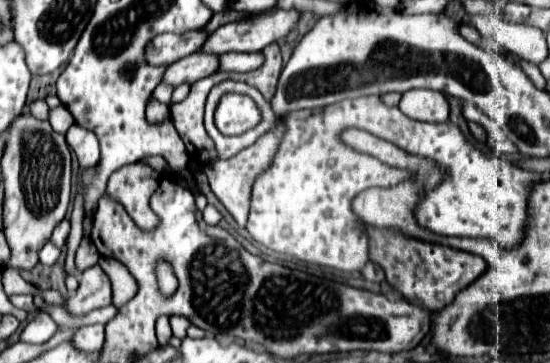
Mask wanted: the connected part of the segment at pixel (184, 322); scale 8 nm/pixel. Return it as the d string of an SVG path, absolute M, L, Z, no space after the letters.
M171 315L169 317L169 323L171 323L171 329L173 329L173 335L175 337L179 337L179 339L185 339L187 337L187 327L191 325L191 321L187 317Z

